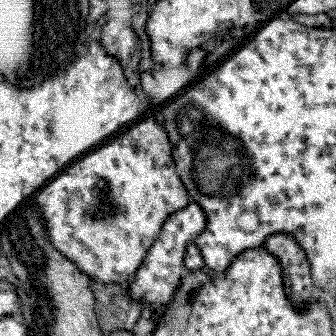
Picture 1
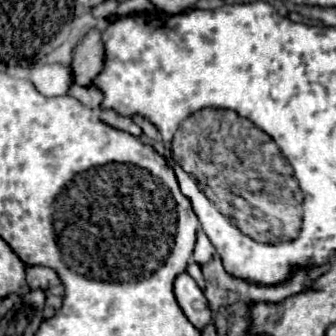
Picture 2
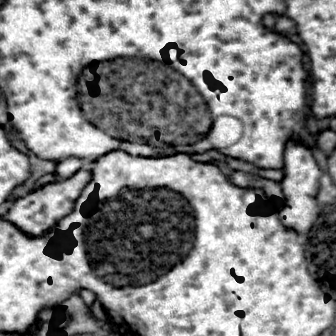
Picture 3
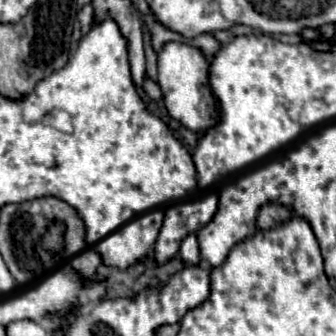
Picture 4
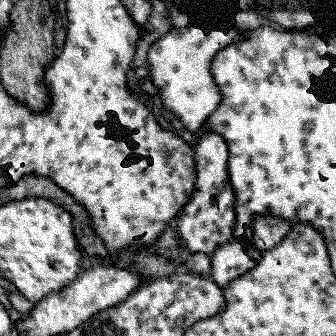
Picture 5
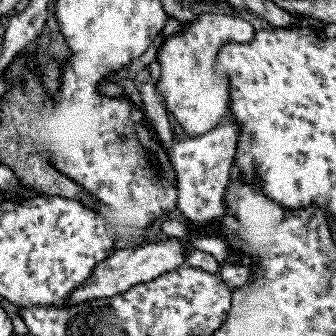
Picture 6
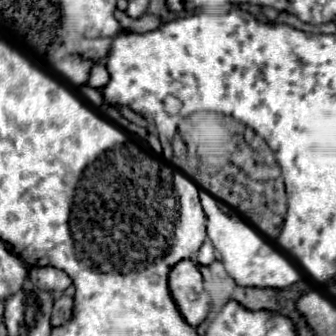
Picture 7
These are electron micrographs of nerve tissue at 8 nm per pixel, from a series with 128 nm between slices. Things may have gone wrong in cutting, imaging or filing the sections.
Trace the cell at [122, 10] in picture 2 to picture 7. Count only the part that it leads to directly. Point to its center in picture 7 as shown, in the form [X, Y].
[139, 6]

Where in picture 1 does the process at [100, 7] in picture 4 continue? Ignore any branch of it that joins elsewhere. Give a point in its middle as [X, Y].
[119, 39]

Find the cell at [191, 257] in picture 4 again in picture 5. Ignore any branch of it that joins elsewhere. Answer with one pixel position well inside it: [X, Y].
[201, 264]

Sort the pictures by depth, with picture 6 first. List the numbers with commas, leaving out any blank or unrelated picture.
6, 5, 4, 1, 3, 7, 2

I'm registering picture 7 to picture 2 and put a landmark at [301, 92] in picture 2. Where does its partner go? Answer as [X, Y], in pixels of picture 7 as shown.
[295, 97]

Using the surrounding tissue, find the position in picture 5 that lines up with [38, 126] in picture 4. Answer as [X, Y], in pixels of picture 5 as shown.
[43, 112]

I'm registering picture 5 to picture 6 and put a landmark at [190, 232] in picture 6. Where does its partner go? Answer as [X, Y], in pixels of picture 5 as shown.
[194, 230]

